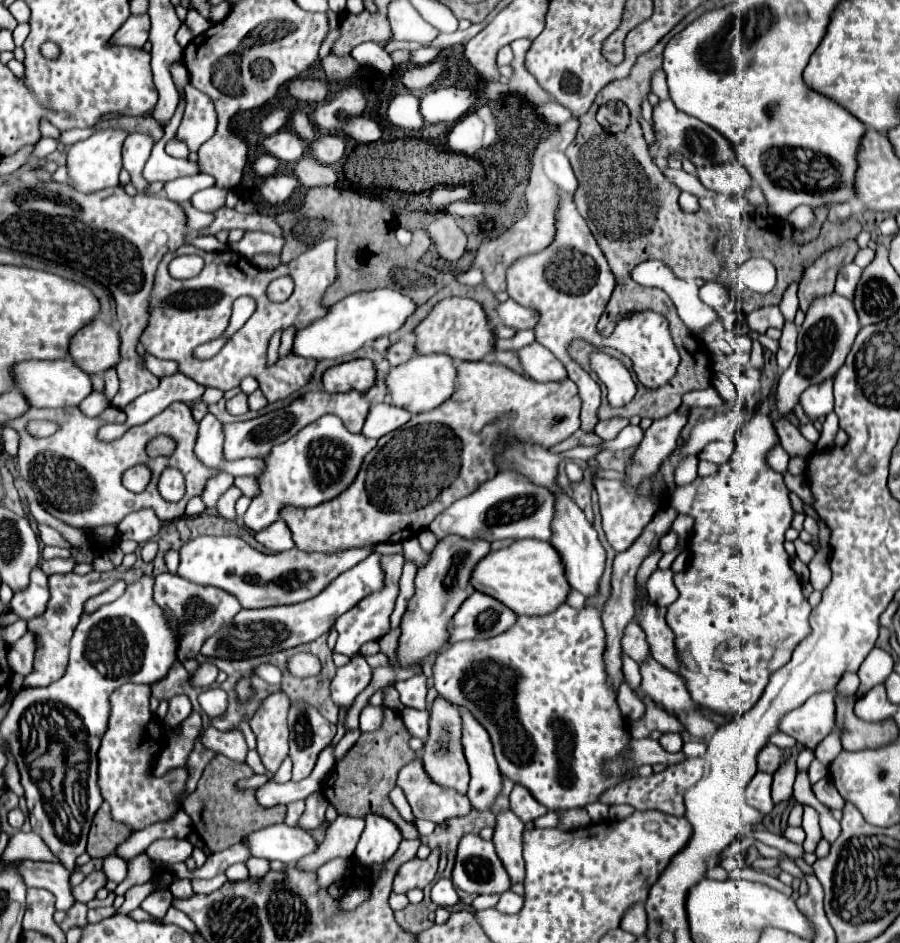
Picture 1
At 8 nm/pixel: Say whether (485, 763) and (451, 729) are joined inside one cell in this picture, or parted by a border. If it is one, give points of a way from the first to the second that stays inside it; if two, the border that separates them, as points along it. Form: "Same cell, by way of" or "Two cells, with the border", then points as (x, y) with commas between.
Two cells, with the border (459, 709), (462, 720), (461, 744), (463, 745), (463, 754), (467, 759), (470, 770), (470, 782), (466, 795)

